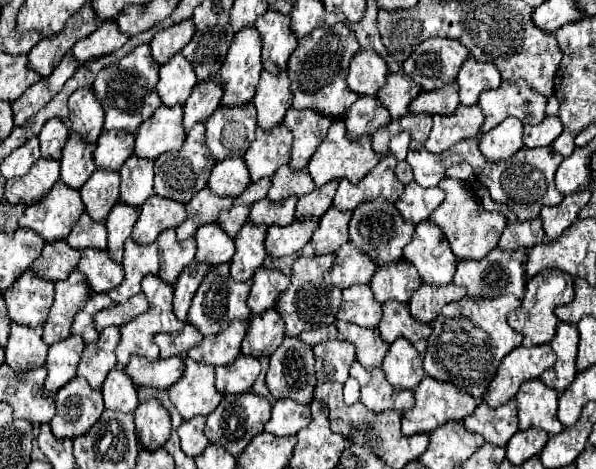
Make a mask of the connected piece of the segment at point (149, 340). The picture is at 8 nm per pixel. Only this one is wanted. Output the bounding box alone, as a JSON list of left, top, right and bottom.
[117,276,185,366]

